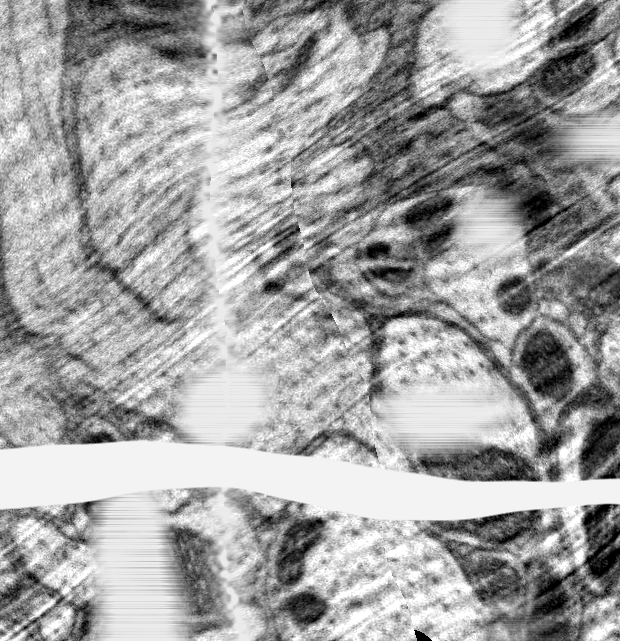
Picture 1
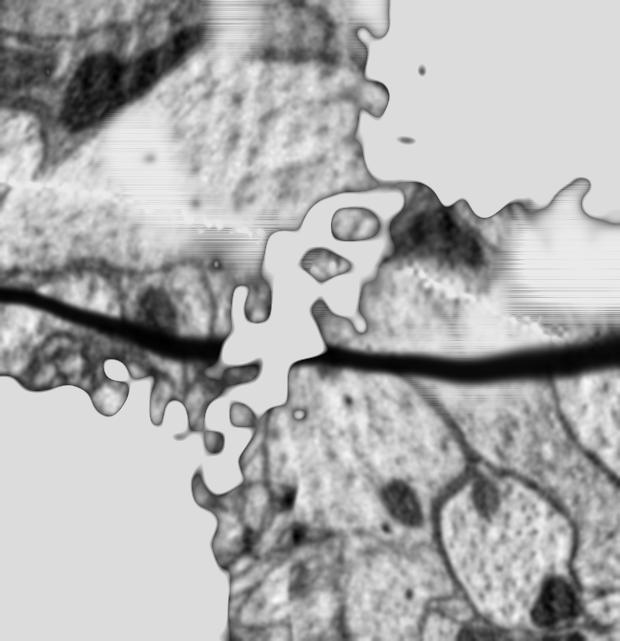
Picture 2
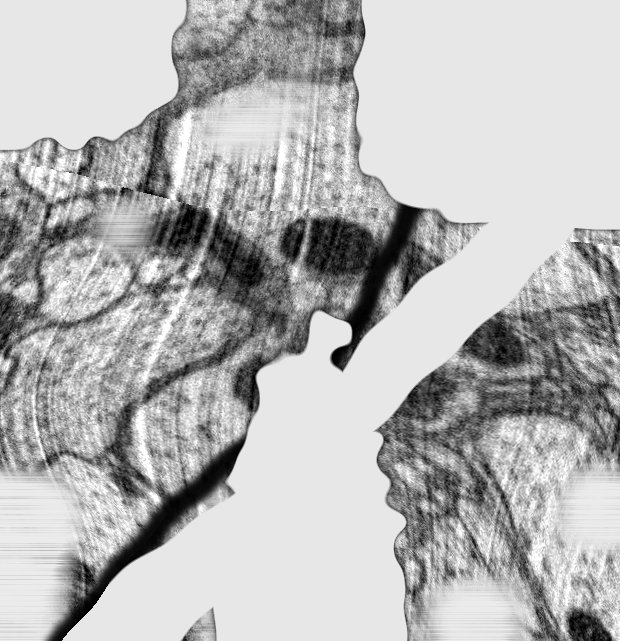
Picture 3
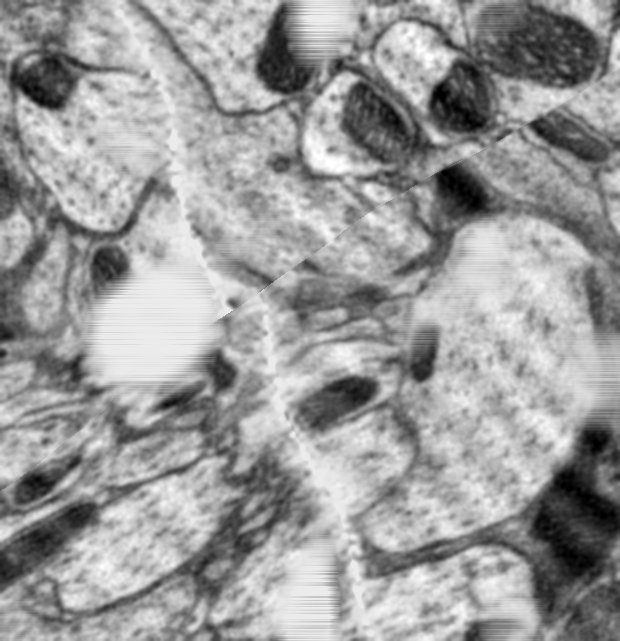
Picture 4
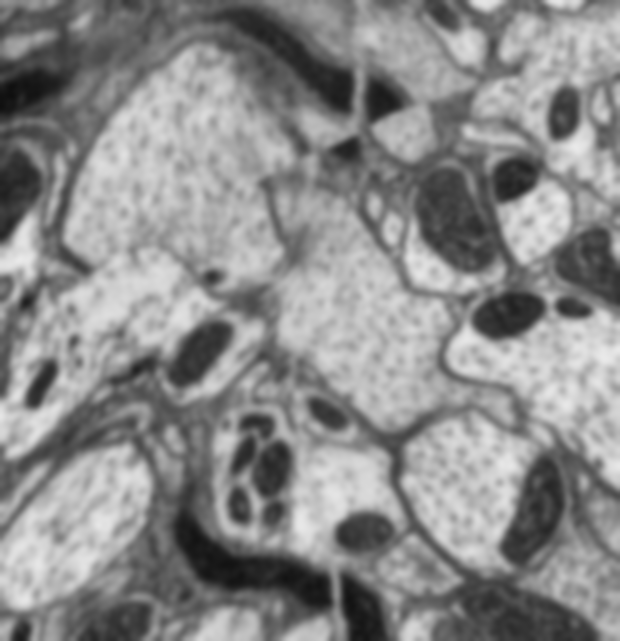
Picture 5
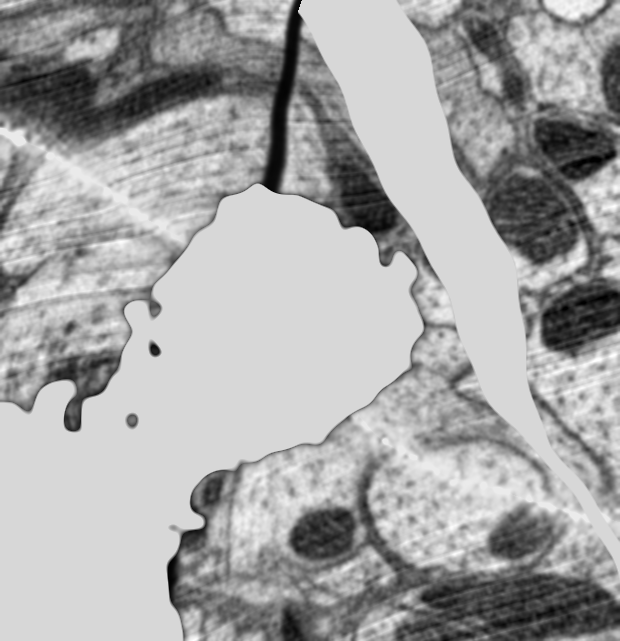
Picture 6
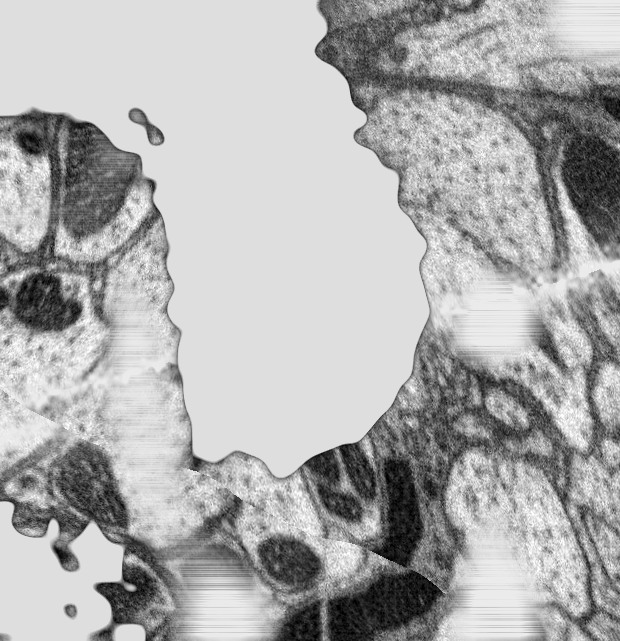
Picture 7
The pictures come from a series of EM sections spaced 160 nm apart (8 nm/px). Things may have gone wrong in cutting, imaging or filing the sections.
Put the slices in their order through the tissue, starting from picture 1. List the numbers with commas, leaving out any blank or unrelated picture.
1, 7, 5, 6, 4, 2, 3

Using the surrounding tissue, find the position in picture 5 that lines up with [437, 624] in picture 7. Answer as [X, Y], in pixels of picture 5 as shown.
[225, 602]

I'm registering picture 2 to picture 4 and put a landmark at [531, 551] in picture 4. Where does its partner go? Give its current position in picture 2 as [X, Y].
[44, 125]

